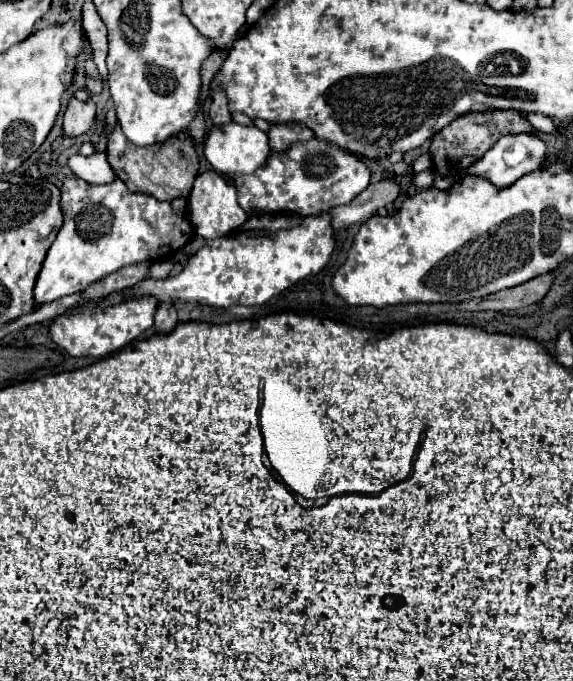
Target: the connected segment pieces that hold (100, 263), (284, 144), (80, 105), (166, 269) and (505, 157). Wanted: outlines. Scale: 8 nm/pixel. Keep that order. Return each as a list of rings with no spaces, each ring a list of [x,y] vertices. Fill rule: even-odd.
[[[70,178],[62,184],[60,206],[64,224],[38,274],[34,286],[36,306],[74,292],[82,292],[90,284],[124,266],[170,258],[194,234],[188,218],[174,214],[170,202],[158,202],[146,194],[134,194],[122,180],[94,186],[80,178]]]
[[[292,122],[288,126],[270,126],[268,138],[270,138],[272,152],[284,152],[296,142],[308,142],[308,140],[316,138],[316,134],[312,130],[308,130],[308,126],[300,126],[296,122]],[[296,128],[302,128],[302,130],[296,130]]]
[[[72,98],[68,102],[68,110],[64,114],[64,134],[66,136],[80,136],[86,134],[96,120],[96,104],[92,100],[80,102]]]
[[[154,262],[150,266],[150,278],[166,278],[172,268],[174,268],[172,262]]]
[[[516,134],[516,136],[500,138],[500,142],[496,142],[496,146],[492,150],[488,150],[488,154],[484,154],[484,158],[480,158],[480,162],[474,162],[474,166],[468,168],[468,174],[484,178],[484,180],[492,182],[496,188],[508,188],[520,176],[540,170],[544,166],[546,158],[548,158],[546,144],[536,134]]]

